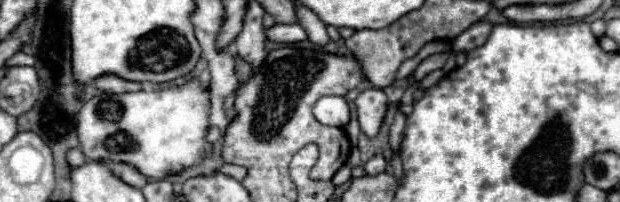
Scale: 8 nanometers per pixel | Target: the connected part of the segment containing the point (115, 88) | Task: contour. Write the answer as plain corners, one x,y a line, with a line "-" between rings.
103,74
103,76
97,76
97,78
93,80
93,84
95,84
99,90
109,92
109,94
135,92
135,90
141,90
141,88
143,88
141,82
129,82
129,80
119,78
117,74

